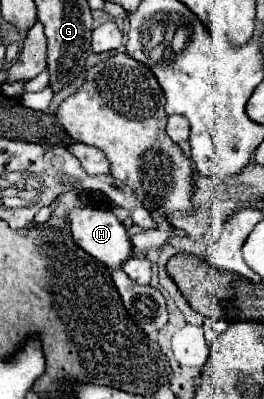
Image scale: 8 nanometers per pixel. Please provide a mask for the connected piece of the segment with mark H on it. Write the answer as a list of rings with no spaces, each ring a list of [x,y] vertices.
[[[82,207],[74,209],[70,213],[70,231],[78,247],[82,247],[86,253],[94,255],[94,259],[102,261],[108,267],[122,267],[130,257],[132,257],[132,241],[130,235],[126,233],[124,225],[108,211],[92,209],[92,207]]]

